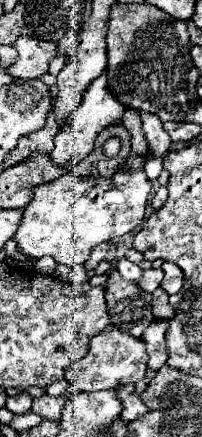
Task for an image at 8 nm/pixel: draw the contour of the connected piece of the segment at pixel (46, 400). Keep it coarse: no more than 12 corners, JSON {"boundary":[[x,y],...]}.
{"boundary":[[67,387],[63,395],[33,399],[33,413],[59,421],[63,405],[79,389]]}

